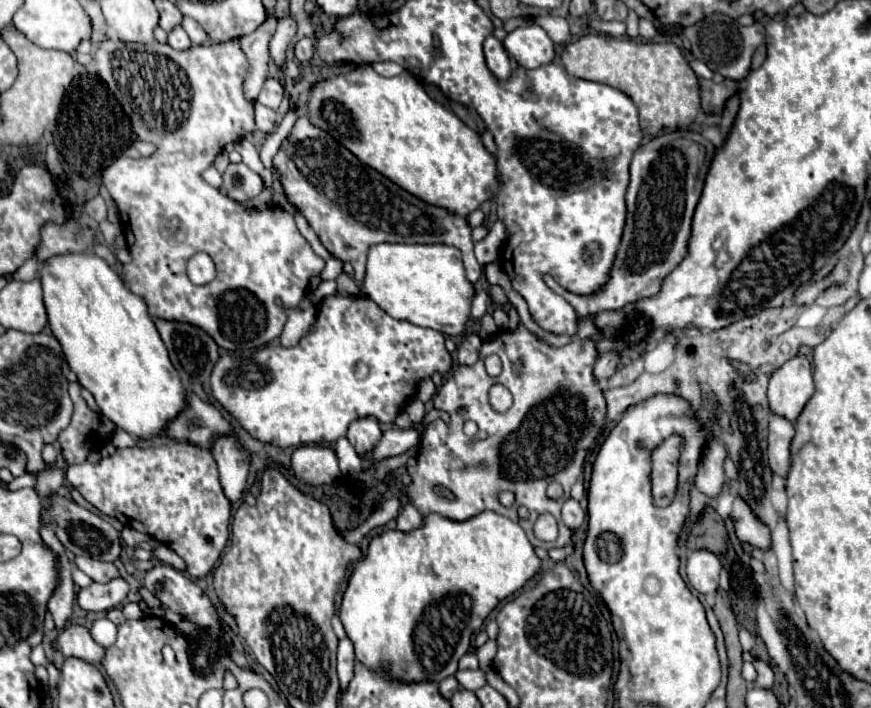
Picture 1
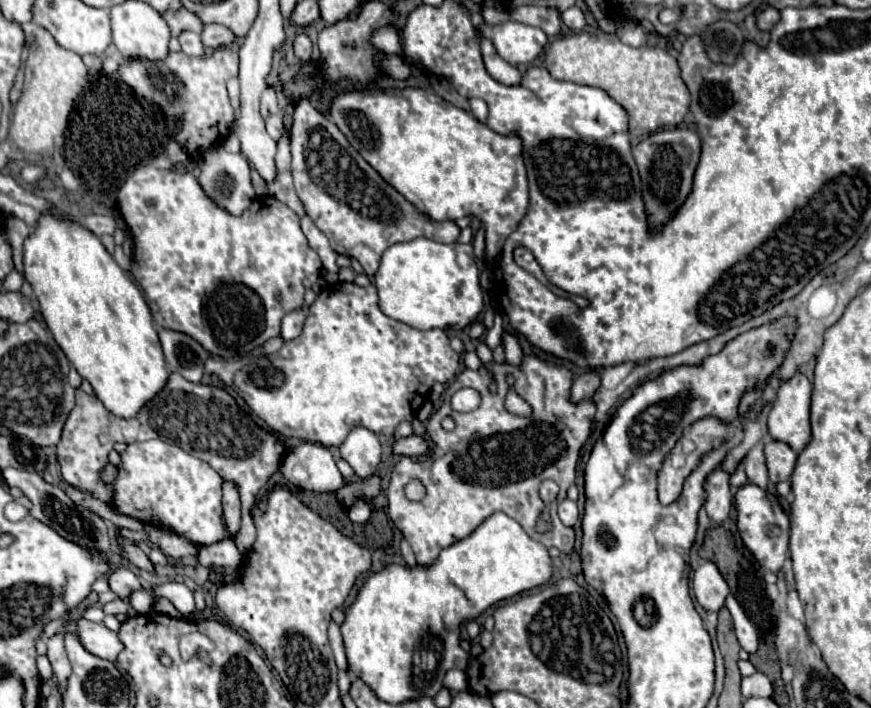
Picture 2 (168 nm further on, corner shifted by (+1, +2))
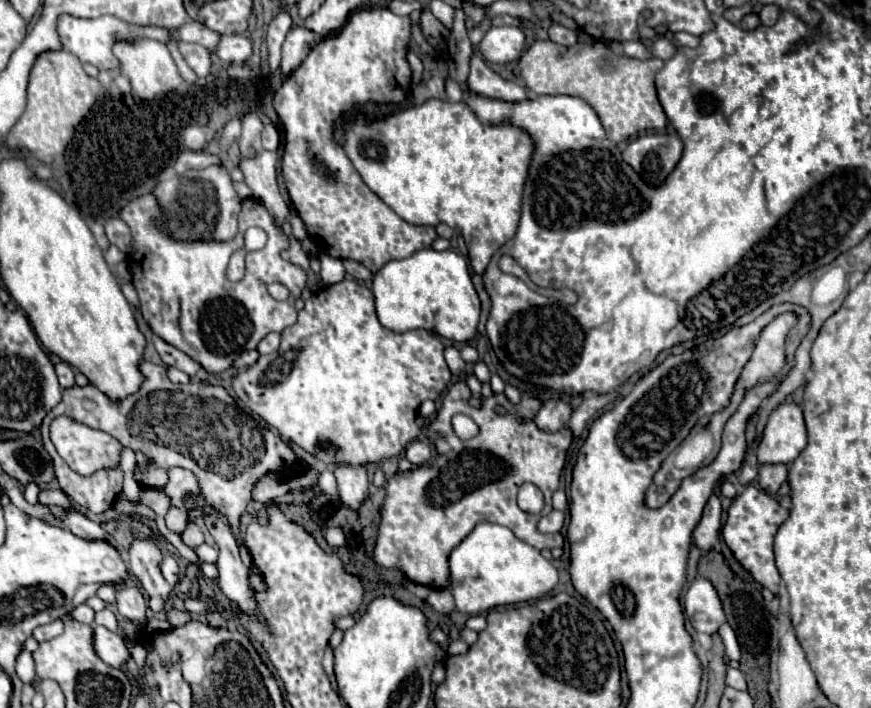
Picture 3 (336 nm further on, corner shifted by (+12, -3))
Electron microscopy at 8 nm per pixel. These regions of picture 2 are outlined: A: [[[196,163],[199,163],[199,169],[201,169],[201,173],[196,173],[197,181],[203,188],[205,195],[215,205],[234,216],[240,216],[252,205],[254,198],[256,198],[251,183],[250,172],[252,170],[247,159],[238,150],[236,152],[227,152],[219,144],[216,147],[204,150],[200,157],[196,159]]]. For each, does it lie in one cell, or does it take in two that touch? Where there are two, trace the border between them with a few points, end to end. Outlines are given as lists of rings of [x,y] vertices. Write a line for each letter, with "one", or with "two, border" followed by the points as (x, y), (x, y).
A: one

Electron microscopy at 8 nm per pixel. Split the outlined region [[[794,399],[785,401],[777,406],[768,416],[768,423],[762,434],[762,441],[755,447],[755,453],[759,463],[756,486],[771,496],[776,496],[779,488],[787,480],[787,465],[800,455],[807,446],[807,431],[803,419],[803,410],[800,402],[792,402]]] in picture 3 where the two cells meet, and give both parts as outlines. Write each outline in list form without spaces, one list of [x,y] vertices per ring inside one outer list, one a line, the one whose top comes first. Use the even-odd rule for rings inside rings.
[[[785,401],[768,416],[762,441],[755,447],[759,465],[786,464],[807,446],[807,431],[800,402]]]
[[[762,464],[758,468],[756,486],[771,496],[776,496],[779,488],[787,480],[788,470],[786,464]]]

